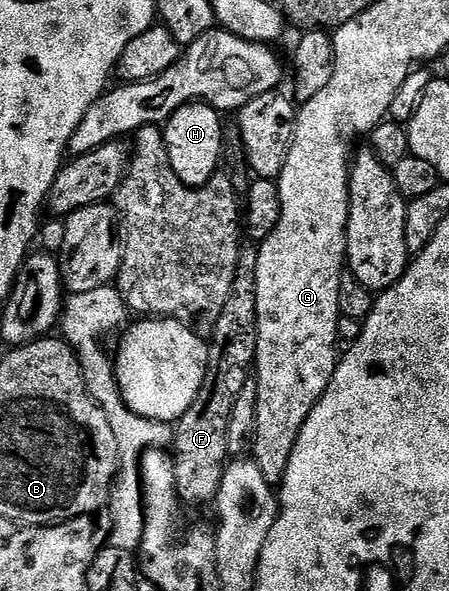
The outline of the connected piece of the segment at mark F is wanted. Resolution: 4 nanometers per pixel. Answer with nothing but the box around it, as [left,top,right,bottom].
[171,247,257,505]

